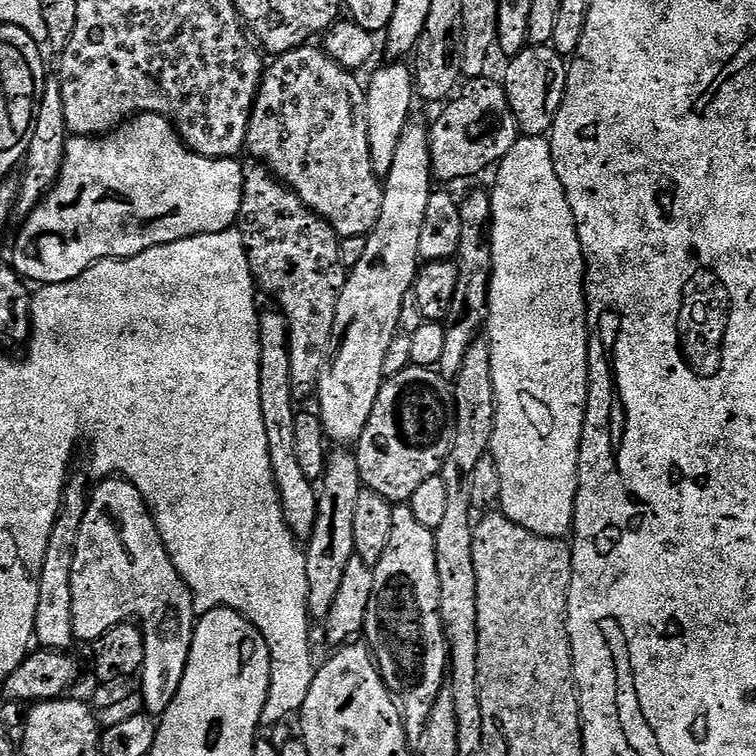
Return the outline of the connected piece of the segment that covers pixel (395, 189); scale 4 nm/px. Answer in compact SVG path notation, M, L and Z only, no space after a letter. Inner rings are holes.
M417 122L409 123L402 134L402 142L398 142L398 151L394 157L394 166L390 166L390 174L383 181L384 201L382 214L376 223L376 229L368 236L366 254L362 254L362 262L354 266L347 273L344 289L338 298L336 307L336 321L334 322L333 337L336 341L334 351L324 369L324 376L320 380L318 397L320 408L318 415L324 423L324 433L329 441L340 446L348 446L360 439L362 430L370 418L370 410L374 410L374 402L378 398L378 390L386 379L382 370L382 362L386 362L386 350L390 342L398 335L400 327L400 311L406 294L413 291L420 251L418 237L422 234L422 222L426 218L426 204L430 202L434 191L434 177L432 174L432 155L430 154L430 132Z

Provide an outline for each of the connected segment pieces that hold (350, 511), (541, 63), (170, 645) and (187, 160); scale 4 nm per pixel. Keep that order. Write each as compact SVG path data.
M336 450L328 457L328 468L322 477L322 487L318 495L318 518L314 522L312 536L306 542L306 582L308 583L308 614L313 621L323 622L330 614L330 606L334 606L334 598L338 598L338 590L342 587L342 574L350 563L350 558L355 556L354 550L354 510L358 503L358 494L362 487L360 471L355 455L348 450Z
M532 44L523 48L518 55L511 57L507 64L508 69L505 70L504 76L502 75L504 93L510 102L510 110L514 114L516 125L519 126L521 133L525 136L544 136L551 133L552 123L564 104L564 95L568 89L569 61L549 45Z
M104 478L97 484L100 485L97 488L95 485L90 492L86 518L82 518L82 530L78 530L78 551L74 554L74 570L70 574L70 594L74 598L74 634L77 641L91 642L102 638L102 634L114 626L137 620L144 629L146 642L144 669L139 674L139 693L144 697L144 712L159 718L170 702L174 702L178 686L182 686L182 674L186 674L198 613L192 601L192 592L174 566L168 545L160 536L156 518L148 509L142 494L138 494L135 486L123 478Z
M141 112L131 120L124 121L119 128L107 133L103 138L99 136L72 136L64 148L64 165L56 185L48 191L34 211L27 213L24 228L20 232L18 248L20 256L10 260L11 267L16 269L19 276L36 286L70 282L78 278L87 268L94 266L99 260L125 260L131 256L142 254L154 246L162 246L170 242L178 242L182 238L201 236L207 232L225 232L227 228L237 223L242 206L242 186L244 185L244 164L239 159L215 160L209 156L199 156L185 144L184 139L177 132L174 125L164 116L153 112Z

